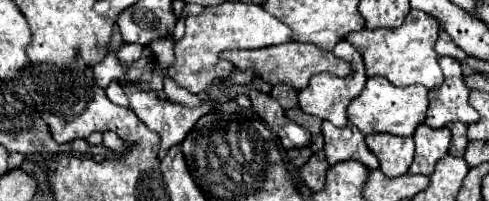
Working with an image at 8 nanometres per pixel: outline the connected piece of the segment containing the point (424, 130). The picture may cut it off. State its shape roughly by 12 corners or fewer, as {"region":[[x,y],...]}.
{"region":[[420,125],[410,173],[432,175],[448,153],[450,131]]}

